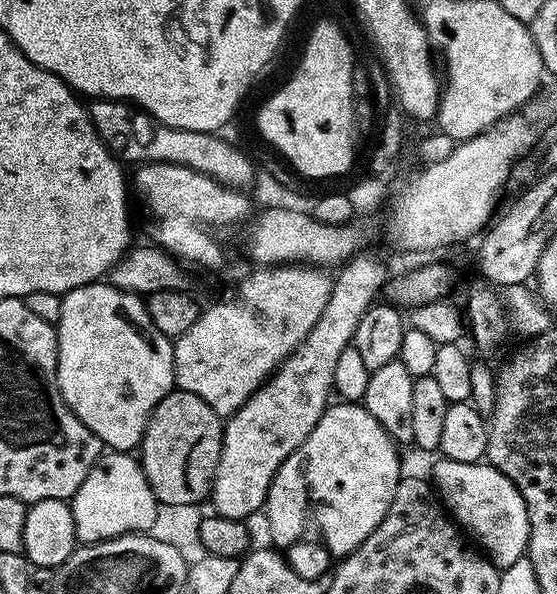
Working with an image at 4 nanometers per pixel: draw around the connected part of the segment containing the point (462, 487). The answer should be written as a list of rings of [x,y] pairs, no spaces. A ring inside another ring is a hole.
[[[437,459],[433,465],[431,481],[456,524],[484,550],[498,570],[504,571],[511,567],[511,563],[526,556],[529,547],[527,507],[523,503],[523,495],[519,495],[515,483],[511,483],[507,475],[488,463],[459,463]]]

